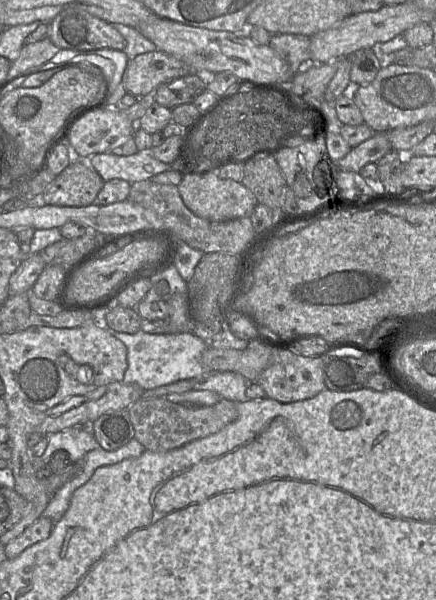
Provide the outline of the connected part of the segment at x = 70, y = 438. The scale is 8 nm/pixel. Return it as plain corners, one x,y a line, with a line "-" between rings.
91,425
73,426
50,434
48,436
48,446
39,460
48,462
53,452
63,449
69,452
72,462
77,463
88,452
99,447
99,443
91,432

